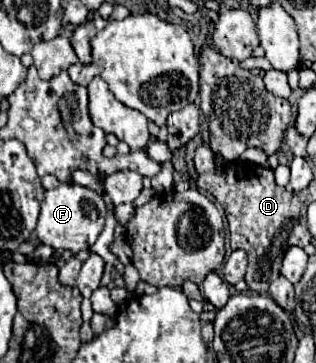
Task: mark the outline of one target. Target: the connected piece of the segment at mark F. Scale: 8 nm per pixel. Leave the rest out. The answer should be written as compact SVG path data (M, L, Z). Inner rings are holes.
M61 182L57 188L45 190L35 232L41 244L47 244L55 250L67 250L73 256L77 256L81 250L89 250L89 246L93 246L93 242L105 228L105 218L107 206L103 196L99 196L95 190L87 186L79 186L75 182ZM83 208L87 208L87 216Z

